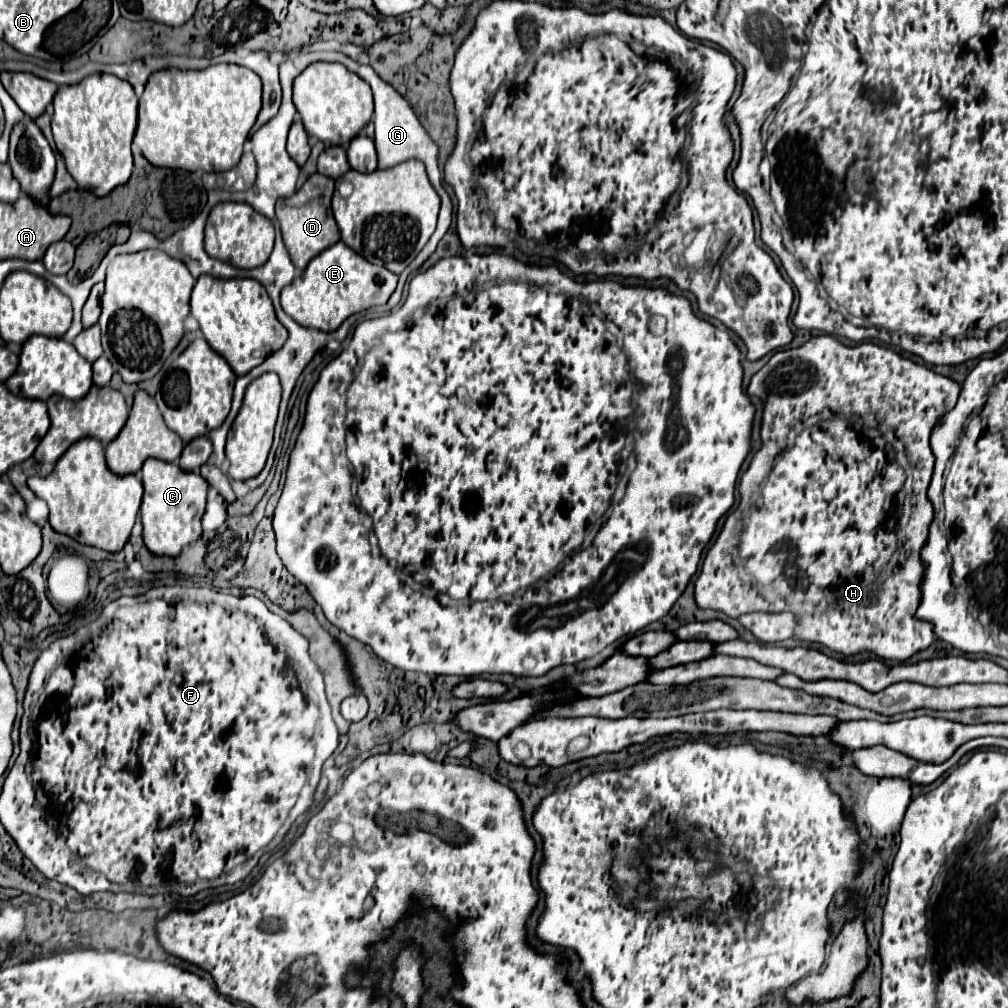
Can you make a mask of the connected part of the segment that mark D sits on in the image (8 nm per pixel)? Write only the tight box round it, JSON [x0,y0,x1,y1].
[277,174,341,272]

